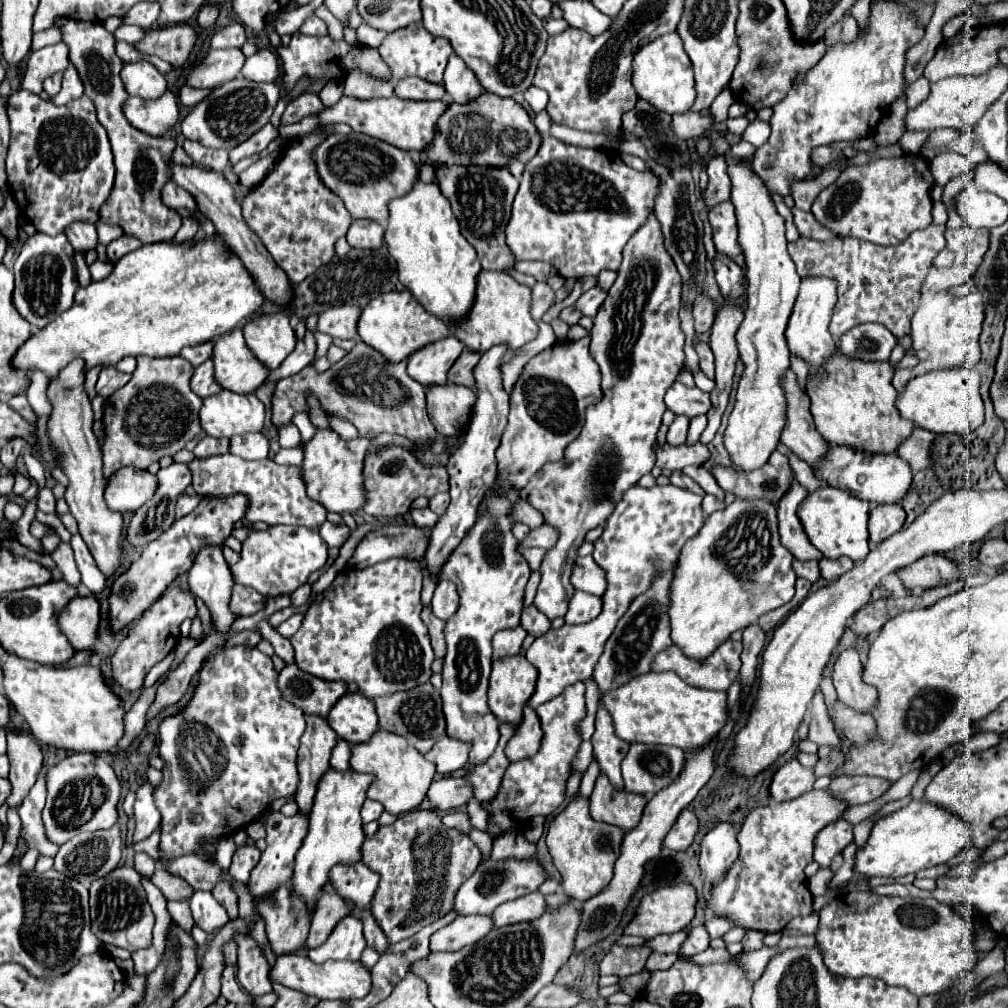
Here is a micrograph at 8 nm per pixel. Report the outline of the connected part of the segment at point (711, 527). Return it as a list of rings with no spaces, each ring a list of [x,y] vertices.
[[[737,498],[723,510],[705,518],[697,536],[685,546],[677,562],[675,580],[671,584],[671,638],[683,652],[695,660],[705,660],[715,648],[729,638],[731,632],[757,622],[763,612],[787,604],[795,594],[795,572],[791,568],[793,554],[779,542],[777,508],[773,502]]]

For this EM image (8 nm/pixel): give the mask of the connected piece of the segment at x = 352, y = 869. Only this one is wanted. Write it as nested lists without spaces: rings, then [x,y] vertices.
[[[363,862],[357,864],[335,864],[329,872],[331,882],[341,898],[351,904],[359,904],[359,908],[371,906],[371,894],[379,884],[379,874],[367,868]]]

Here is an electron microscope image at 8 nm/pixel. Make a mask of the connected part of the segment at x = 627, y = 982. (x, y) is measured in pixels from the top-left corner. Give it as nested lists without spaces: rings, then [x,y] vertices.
[[[639,972],[639,974],[633,974],[633,976],[629,976],[629,978],[621,978],[619,980],[619,986],[621,986],[621,992],[625,992],[625,994],[629,994],[631,998],[635,998],[637,994],[641,994],[641,990],[645,988],[645,984],[647,984],[647,980],[649,980],[649,972]]]

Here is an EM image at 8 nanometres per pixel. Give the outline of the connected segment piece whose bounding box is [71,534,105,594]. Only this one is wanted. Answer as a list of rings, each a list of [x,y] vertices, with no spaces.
[[[75,534],[71,540],[71,546],[75,550],[75,562],[81,572],[81,584],[87,586],[87,590],[91,594],[101,594],[105,588],[105,576],[99,572],[87,544],[83,542],[83,538],[79,534]]]

